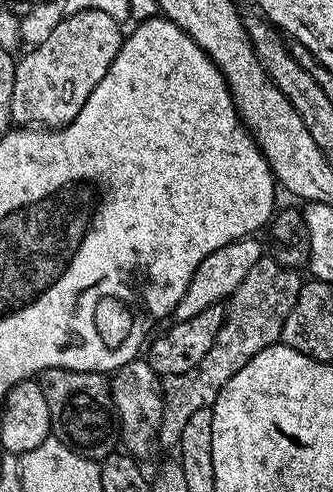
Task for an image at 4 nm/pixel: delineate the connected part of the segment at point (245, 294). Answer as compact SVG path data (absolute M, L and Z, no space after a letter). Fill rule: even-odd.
M271 257L255 261L247 277L243 277L239 289L235 289L235 293L224 304L223 329L219 329L219 337L215 337L215 345L211 345L207 357L203 357L203 361L199 361L199 365L187 373L167 375L161 379L164 407L159 439L162 444L176 444L187 420L199 413L199 409L212 407L223 385L227 385L227 381L231 381L231 377L235 377L235 373L239 373L239 369L243 369L243 365L247 365L255 353L263 353L263 349L281 342L283 325L291 309L295 309L295 301L301 292L301 274L300 270L279 265L279 261Z

